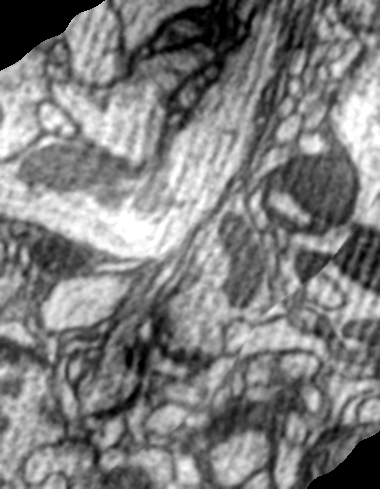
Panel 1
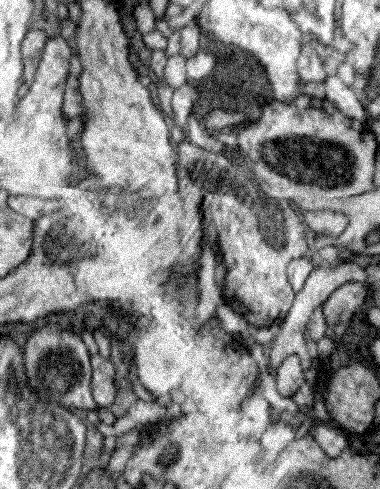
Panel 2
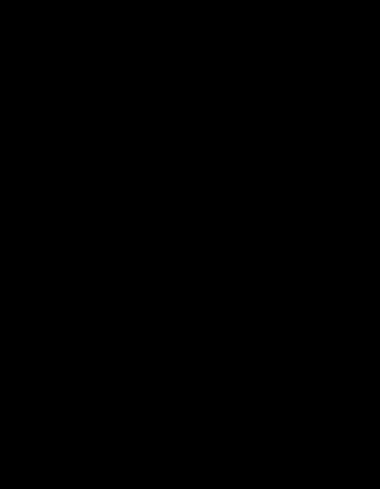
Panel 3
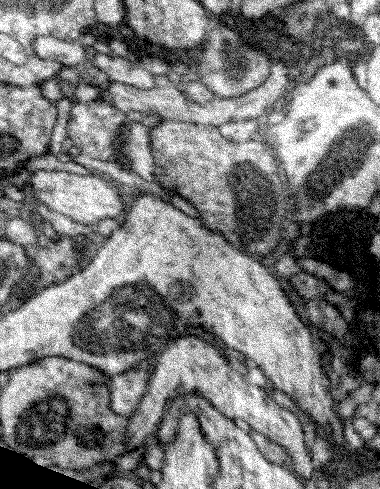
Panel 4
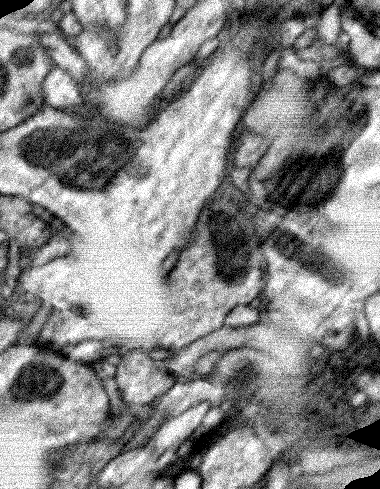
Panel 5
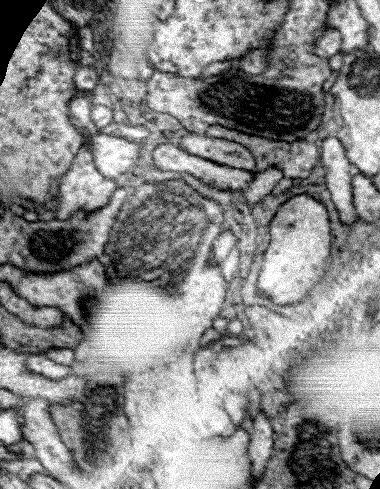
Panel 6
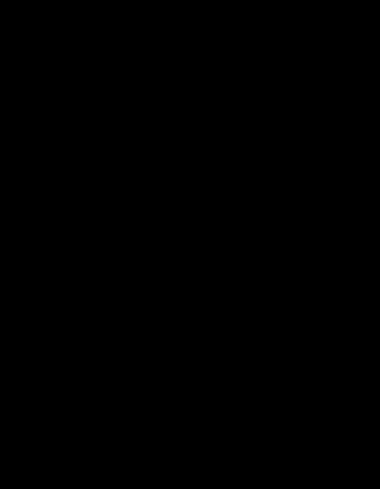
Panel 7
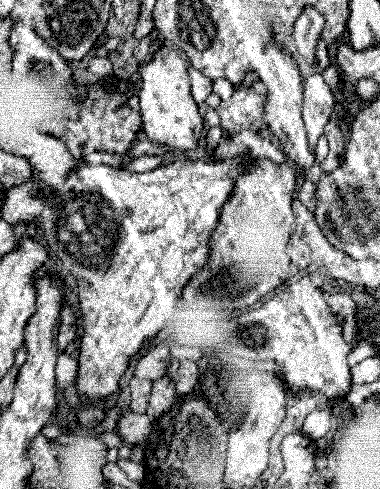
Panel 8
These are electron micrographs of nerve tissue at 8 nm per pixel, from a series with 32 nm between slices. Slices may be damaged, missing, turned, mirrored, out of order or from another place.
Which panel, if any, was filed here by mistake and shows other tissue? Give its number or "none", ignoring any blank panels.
6

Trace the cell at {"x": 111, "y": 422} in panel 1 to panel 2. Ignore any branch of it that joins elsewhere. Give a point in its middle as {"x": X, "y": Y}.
{"x": 255, "y": 409}

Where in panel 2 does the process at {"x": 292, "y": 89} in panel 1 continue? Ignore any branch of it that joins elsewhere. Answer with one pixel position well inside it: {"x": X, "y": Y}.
{"x": 154, "y": 39}

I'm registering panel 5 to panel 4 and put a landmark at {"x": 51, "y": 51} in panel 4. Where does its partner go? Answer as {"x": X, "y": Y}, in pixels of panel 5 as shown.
{"x": 121, "y": 466}

